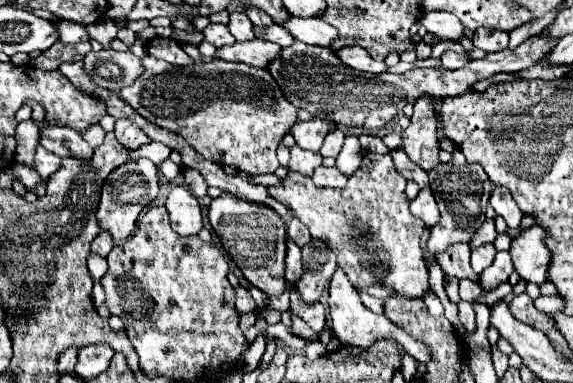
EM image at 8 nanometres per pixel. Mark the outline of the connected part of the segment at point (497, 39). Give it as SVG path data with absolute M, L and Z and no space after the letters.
M479 27L479 29L475 29L471 41L473 41L475 47L479 47L479 49L483 49L487 53L497 53L501 49L507 49L509 33L493 31L493 29L487 29L487 27Z

